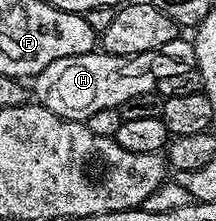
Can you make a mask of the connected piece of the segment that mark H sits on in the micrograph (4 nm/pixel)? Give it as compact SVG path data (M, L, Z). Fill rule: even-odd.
M177 37L159 51L136 55L108 55L96 49L84 55L61 57L53 65L45 65L41 73L30 80L29 91L34 102L49 109L58 119L85 121L101 109L118 109L133 97L150 95L161 77L189 73L196 66L195 53L190 38Z

